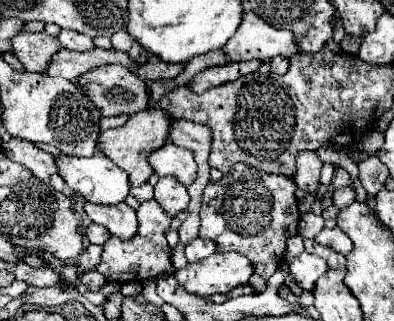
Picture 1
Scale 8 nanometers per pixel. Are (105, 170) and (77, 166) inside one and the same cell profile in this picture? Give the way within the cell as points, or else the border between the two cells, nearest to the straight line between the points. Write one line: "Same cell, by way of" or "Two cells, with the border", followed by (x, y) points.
Same cell, by way of (91, 169)

